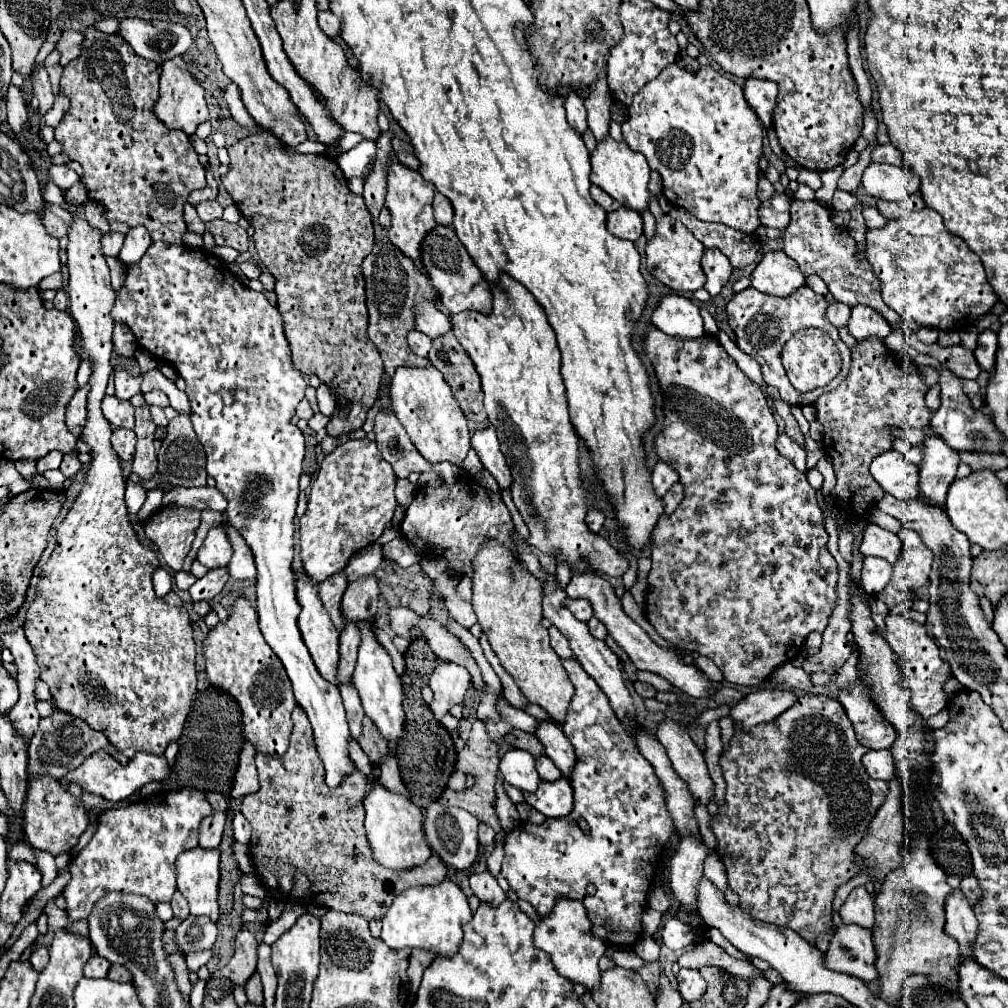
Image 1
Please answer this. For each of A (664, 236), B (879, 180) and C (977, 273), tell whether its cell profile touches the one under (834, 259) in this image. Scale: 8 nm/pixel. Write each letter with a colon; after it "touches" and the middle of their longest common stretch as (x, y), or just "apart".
A: apart
B: apart
C: touches (880, 286)

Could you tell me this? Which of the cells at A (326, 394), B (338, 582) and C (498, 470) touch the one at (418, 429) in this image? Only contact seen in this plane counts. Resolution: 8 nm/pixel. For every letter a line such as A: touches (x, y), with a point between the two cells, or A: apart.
A: apart
B: apart
C: touches (469, 439)

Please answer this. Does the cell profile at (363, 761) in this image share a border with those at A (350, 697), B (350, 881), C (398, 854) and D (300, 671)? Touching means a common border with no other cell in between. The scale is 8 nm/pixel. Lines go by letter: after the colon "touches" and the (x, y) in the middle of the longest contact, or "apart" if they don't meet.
A: touches (355, 740)
B: touches (365, 783)
C: touches (370, 791)
D: touches (349, 755)

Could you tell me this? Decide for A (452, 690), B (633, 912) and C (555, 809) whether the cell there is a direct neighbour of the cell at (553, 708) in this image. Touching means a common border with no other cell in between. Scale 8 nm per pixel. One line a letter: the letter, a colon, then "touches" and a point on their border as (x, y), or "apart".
A: apart
B: touches (573, 687)
C: apart

